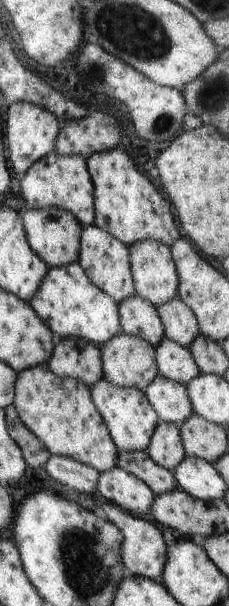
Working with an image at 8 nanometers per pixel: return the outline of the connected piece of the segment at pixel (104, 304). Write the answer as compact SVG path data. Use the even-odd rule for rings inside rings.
M76 260L63 267L49 267L40 283L39 290L29 300L34 312L58 339L76 337L101 346L121 332L119 306L105 292L102 292L86 276Z

